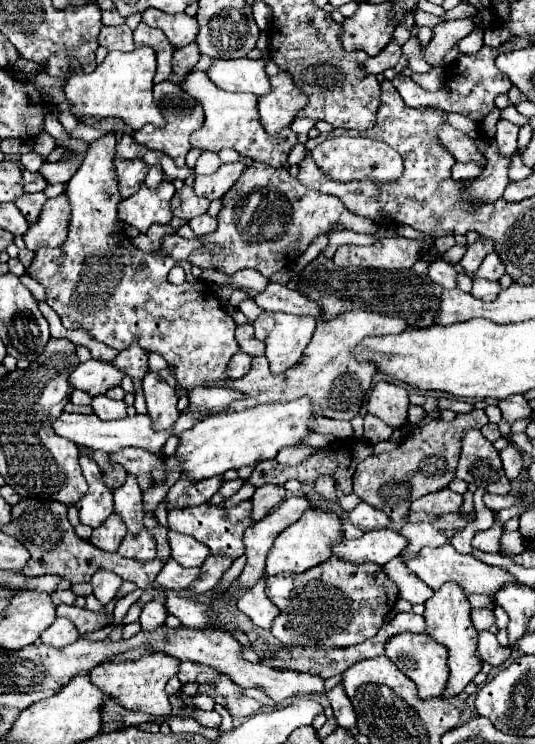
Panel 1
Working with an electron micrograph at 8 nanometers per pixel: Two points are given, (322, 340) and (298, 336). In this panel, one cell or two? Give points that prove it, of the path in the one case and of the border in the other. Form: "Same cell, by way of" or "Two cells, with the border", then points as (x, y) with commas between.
Two cells, with the border (265, 356), (269, 362), (270, 372), (273, 375), (282, 375), (282, 372), (285, 372), (300, 361), (306, 346), (308, 346), (316, 331), (318, 320)

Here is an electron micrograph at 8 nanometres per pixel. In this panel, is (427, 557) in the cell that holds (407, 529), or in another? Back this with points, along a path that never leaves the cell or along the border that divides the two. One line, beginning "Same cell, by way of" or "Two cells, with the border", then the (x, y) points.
Two cells, with the border (406, 550), (408, 550), (409, 553), (413, 554), (418, 553), (422, 548), (425, 548), (426, 546), (439, 548), (449, 543)

